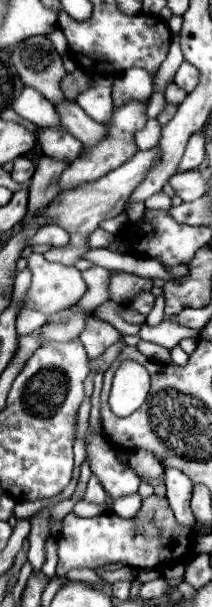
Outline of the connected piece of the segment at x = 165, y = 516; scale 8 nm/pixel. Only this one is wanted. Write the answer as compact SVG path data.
M157 494L145 498L137 516L129 520L115 512L103 512L95 518L81 518L71 512L63 518L63 532L57 538L57 576L63 578L73 568L97 568L115 562L141 570L183 560L189 552L191 534L193 530L177 524L167 498Z

